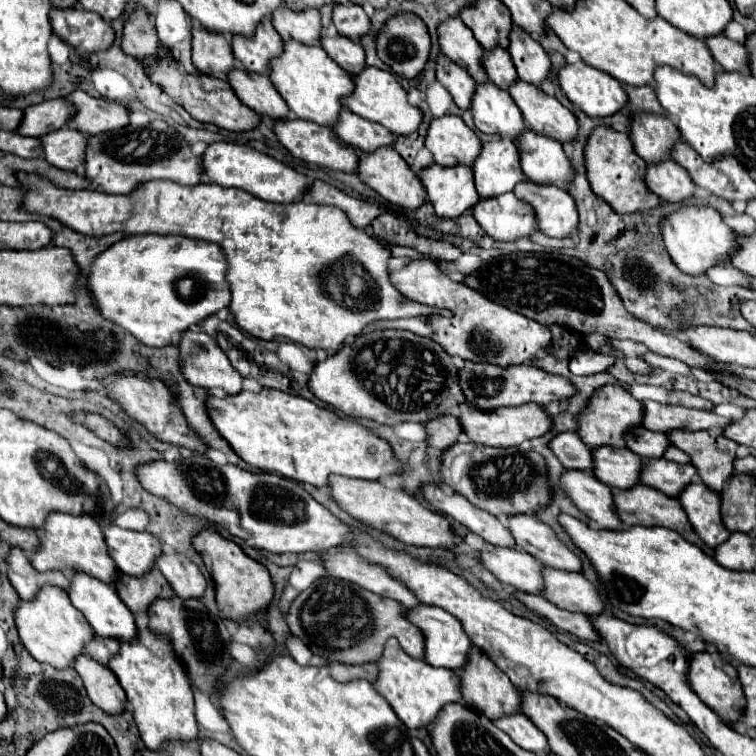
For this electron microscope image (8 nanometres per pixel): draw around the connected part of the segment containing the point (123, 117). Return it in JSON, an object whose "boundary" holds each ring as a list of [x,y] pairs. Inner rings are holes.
{"boundary":[[[73,91],[67,99],[77,107],[77,115],[71,121],[71,127],[77,127],[77,131],[85,135],[97,135],[129,125],[129,109],[115,101],[101,97],[97,99],[85,91]]]}

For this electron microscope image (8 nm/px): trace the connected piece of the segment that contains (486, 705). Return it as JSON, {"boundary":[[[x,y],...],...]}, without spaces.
{"boundary":[[[473,645],[469,651],[467,663],[459,673],[459,687],[461,687],[461,699],[471,709],[479,711],[481,715],[487,715],[489,719],[497,719],[509,713],[515,713],[521,709],[521,697],[517,687],[509,681],[509,677],[479,649]]]}

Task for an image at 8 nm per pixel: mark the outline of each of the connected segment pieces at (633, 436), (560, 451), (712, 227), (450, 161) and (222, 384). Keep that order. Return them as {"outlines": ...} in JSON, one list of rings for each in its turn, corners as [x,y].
{"outlines":[[[[645,427],[633,429],[627,435],[627,447],[643,459],[645,457],[647,459],[661,459],[669,445],[671,445],[671,441],[665,433],[653,433],[653,431],[647,431]]],[[[561,433],[549,443],[565,469],[593,471],[593,453],[577,433]]],[[[683,205],[661,219],[661,235],[671,261],[687,275],[703,275],[709,267],[719,265],[721,259],[729,259],[729,253],[737,247],[735,233],[723,223],[721,215],[703,205]]],[[[443,115],[429,123],[425,147],[441,165],[471,165],[481,151],[479,137],[457,115]]],[[[189,329],[183,333],[183,337],[179,341],[179,349],[181,349],[181,371],[191,385],[199,385],[205,389],[215,389],[215,391],[225,389],[227,395],[241,393],[243,377],[233,369],[233,365],[229,363],[229,359],[225,357],[225,353],[217,345],[217,341],[213,341],[213,337],[209,337],[203,331]]]]}

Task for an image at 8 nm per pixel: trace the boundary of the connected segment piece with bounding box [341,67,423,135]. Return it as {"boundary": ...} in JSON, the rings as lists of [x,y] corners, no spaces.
{"boundary":[[[365,67],[361,73],[357,73],[357,77],[353,77],[353,83],[355,83],[353,93],[341,99],[341,105],[345,105],[349,111],[387,127],[393,135],[409,135],[419,127],[423,113],[407,103],[407,93],[397,83],[393,73],[381,71],[377,67]]]}

